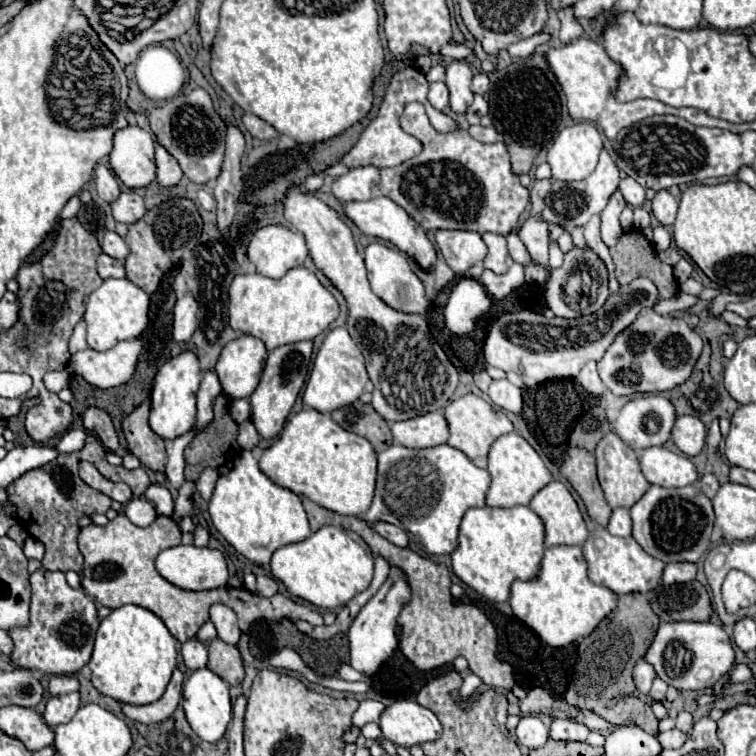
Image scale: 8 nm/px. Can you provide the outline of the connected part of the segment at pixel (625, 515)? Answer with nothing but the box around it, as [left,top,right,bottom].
[608,508,632,538]

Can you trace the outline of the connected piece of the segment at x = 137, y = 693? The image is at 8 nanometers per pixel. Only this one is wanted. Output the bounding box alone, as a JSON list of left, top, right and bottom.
[88,604,176,704]

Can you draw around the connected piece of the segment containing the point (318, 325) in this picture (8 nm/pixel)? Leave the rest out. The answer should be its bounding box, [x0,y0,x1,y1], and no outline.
[228,266,340,350]

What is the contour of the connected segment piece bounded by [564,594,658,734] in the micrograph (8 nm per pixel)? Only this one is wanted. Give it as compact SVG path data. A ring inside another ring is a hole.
M642 594L620 596L618 606L598 624L598 628L590 636L586 636L578 644L576 674L564 694L566 702L582 710L592 710L616 726L622 724L640 726L644 732L656 734L658 720L648 706L628 706L628 708L614 706L618 700L634 694L630 672L636 660L642 658L640 654L652 644L656 628L658 628L658 616L652 612L646 596Z

